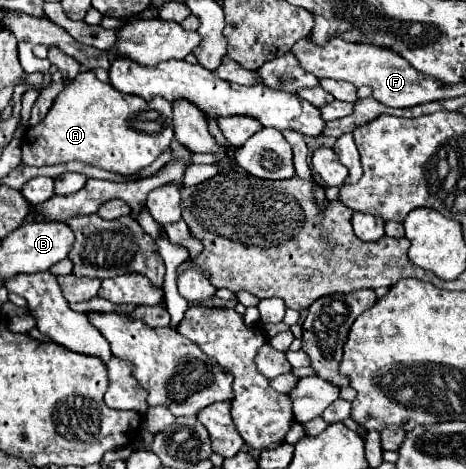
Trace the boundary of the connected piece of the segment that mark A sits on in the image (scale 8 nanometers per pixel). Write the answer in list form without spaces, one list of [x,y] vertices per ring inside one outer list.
[[[82,71],[56,97],[48,115],[38,125],[26,129],[22,143],[22,163],[32,167],[46,167],[68,161],[82,161],[86,165],[94,165],[106,171],[134,175],[140,169],[152,165],[158,159],[158,155],[164,149],[168,149],[172,139],[172,105],[166,99],[156,97],[154,101],[146,103],[144,99],[138,99],[138,95],[122,95],[112,85],[102,83],[92,71]]]

